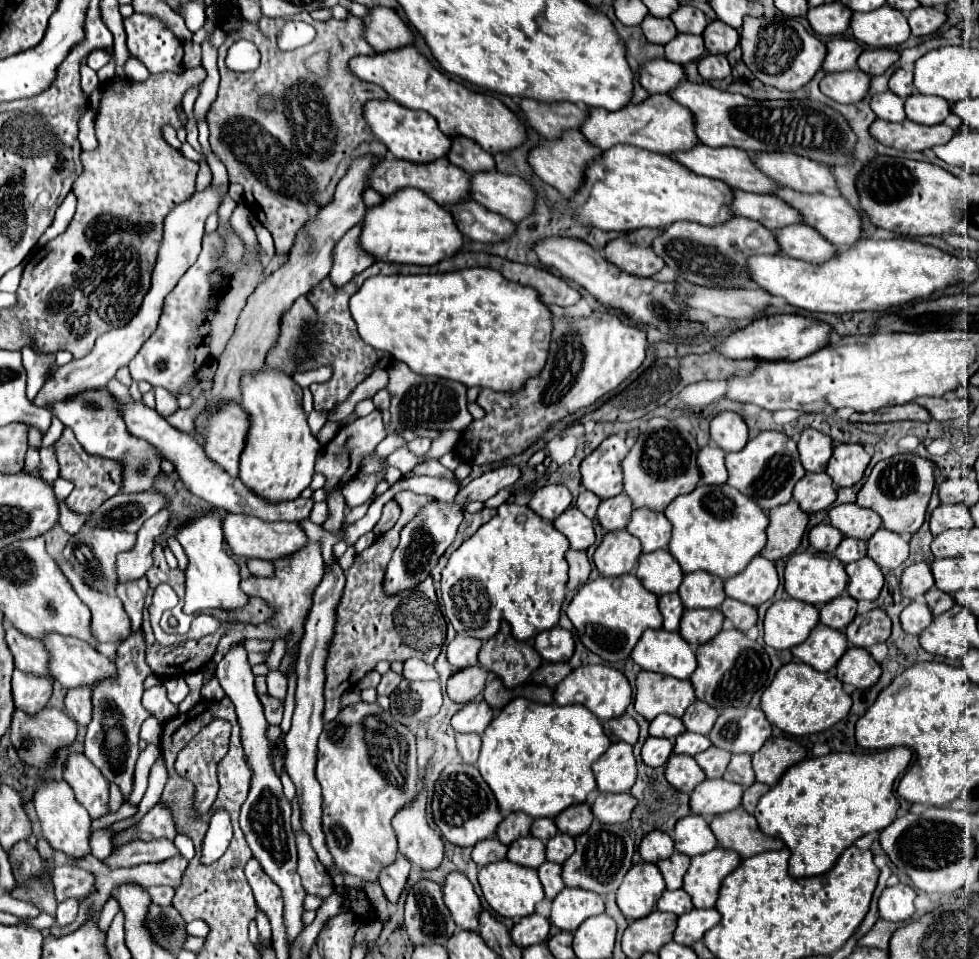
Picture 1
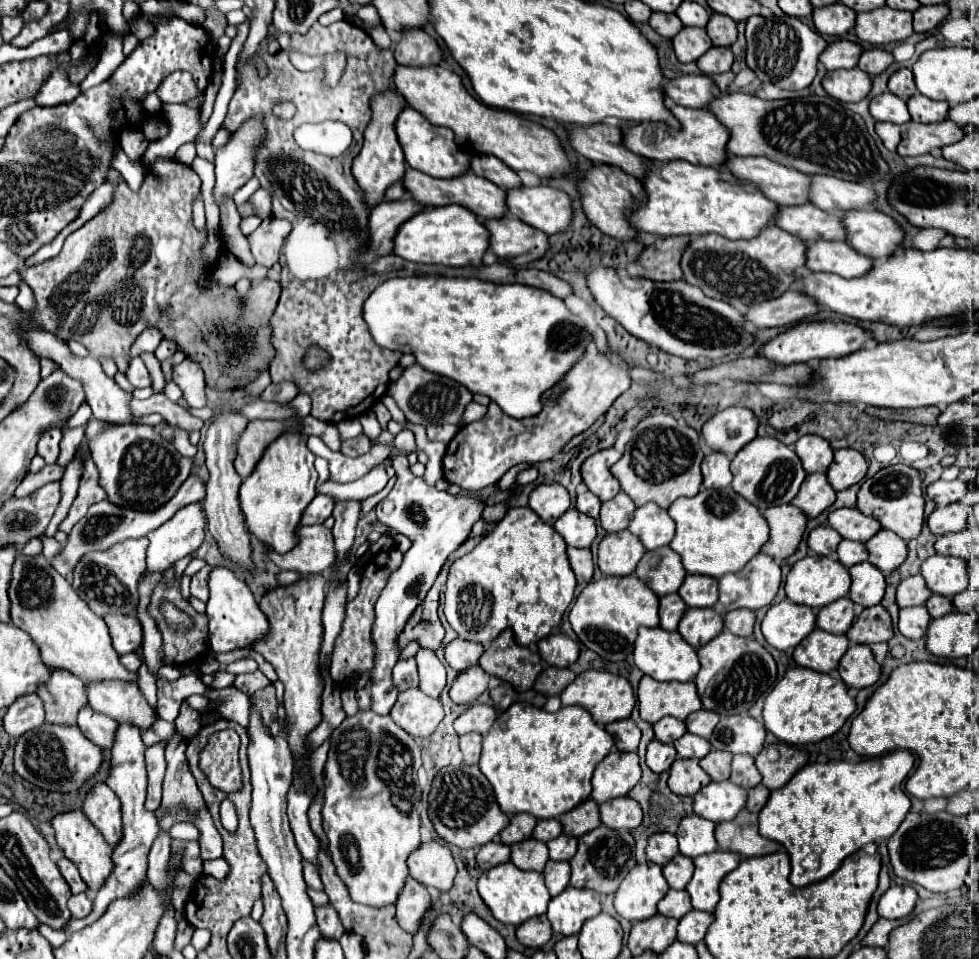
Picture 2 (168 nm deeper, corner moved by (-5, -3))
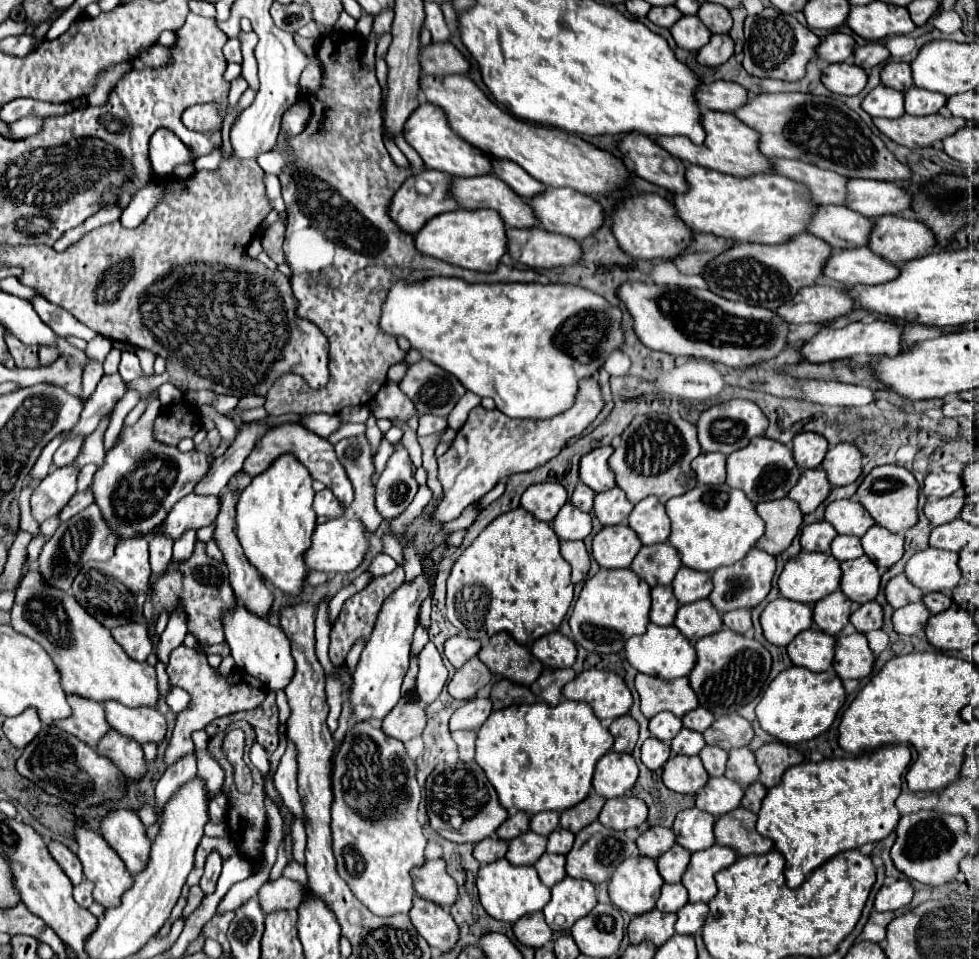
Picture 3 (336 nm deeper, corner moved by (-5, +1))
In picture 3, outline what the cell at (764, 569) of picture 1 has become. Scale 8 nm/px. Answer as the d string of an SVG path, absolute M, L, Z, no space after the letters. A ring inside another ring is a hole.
M750 549L750 553L730 565L730 567L720 567L712 573L712 593L710 593L710 601L714 603L714 607L720 611L720 613L726 613L726 611L732 611L732 609L752 609L756 607L758 603L764 601L764 597L770 593L770 581L774 577L774 571L776 571L776 561L770 553L764 553L760 549Z

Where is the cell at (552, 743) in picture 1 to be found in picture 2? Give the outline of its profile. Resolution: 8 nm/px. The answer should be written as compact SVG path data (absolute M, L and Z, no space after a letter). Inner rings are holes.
M514 703L514 705L510 705L510 709L506 709L502 715L498 715L498 719L496 719L494 725L492 725L492 729L490 729L488 735L484 737L484 741L482 741L482 757L480 757L478 767L480 767L480 771L486 775L486 779L490 781L490 785L494 787L496 801L498 801L500 809L502 809L506 815L530 813L530 815L534 815L536 819L552 819L552 817L556 817L556 815L568 813L574 805L578 805L578 803L582 803L582 801L586 801L586 799L590 797L590 793L592 793L592 783L590 783L592 773L594 773L596 765L612 751L612 747L614 747L614 741L612 741L610 733L606 733L606 729L604 729L602 725L594 723L594 719L590 717L590 713L588 713L586 709L582 709L582 707L560 707L556 713L548 713L546 709L538 709L538 707L528 705L528 703Z

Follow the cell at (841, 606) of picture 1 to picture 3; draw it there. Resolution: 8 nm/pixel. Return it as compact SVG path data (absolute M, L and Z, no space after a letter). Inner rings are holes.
M834 591L814 605L814 623L828 635L838 635L850 619L850 601L842 591Z

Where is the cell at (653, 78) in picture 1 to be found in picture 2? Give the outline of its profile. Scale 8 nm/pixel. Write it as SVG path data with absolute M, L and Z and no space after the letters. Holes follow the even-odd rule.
M678 75L668 83L664 83L662 89L668 101L674 101L676 105L684 105L684 107L702 109L706 101L712 99L710 93L712 85L714 81L706 75Z

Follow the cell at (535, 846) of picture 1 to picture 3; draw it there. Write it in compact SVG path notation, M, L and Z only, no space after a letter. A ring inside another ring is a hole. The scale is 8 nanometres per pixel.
M526 831L512 839L512 851L506 853L506 859L512 865L534 865L546 851L546 837Z

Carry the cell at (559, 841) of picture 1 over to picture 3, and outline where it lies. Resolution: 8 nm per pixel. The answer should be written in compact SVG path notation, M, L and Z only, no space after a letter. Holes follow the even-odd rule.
M558 827L554 833L548 835L548 847L546 847L546 851L548 853L566 855L572 849L572 843L574 843L574 833Z

